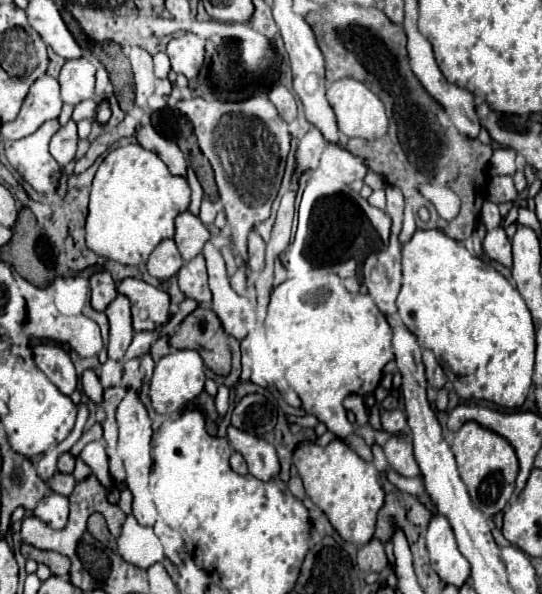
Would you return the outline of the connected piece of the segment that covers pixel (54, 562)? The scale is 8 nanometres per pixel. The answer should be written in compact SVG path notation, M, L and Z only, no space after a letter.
M23 544L21 546L21 554L25 558L31 558L35 560L37 564L47 564L51 568L53 574L61 576L61 578L69 578L69 570L71 570L71 562L67 556L59 554L59 552L45 552L45 550L39 550L35 546L29 546L29 544Z

